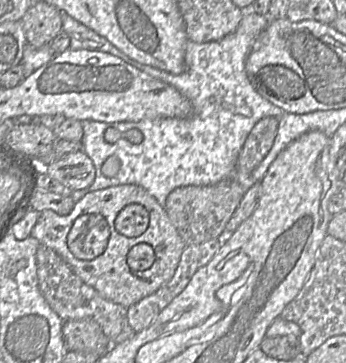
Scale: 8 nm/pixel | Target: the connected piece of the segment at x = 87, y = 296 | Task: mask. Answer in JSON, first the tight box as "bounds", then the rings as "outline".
{"bounds":[36,245,134,345],"outline":[[[40,245],[36,253],[36,263],[40,292],[62,320],[92,319],[100,325],[112,345],[120,344],[134,334],[128,322],[128,308],[103,298],[94,288],[83,282],[54,250]]]}

